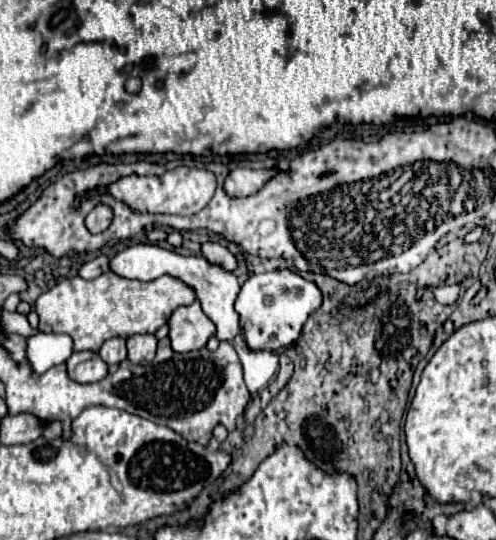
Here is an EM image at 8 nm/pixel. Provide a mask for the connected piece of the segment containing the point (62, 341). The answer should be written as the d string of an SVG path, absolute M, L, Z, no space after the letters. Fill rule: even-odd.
M36 333L26 339L28 363L36 373L46 373L54 365L66 363L72 355L70 335L58 333Z

